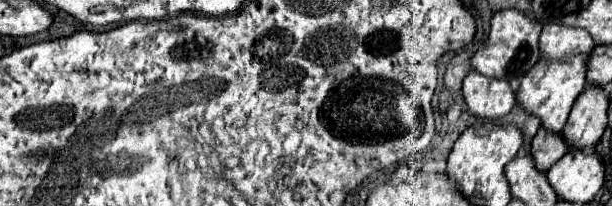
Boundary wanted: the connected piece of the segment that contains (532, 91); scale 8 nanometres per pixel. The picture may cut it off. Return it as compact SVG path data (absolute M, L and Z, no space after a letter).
M579 55L575 59L563 59L563 61L539 59L535 63L535 67L531 67L531 71L527 71L521 77L521 85L517 91L517 103L521 105L521 109L527 115L539 117L541 125L551 133L561 133L575 99L585 89L583 59L585 59L583 55Z

